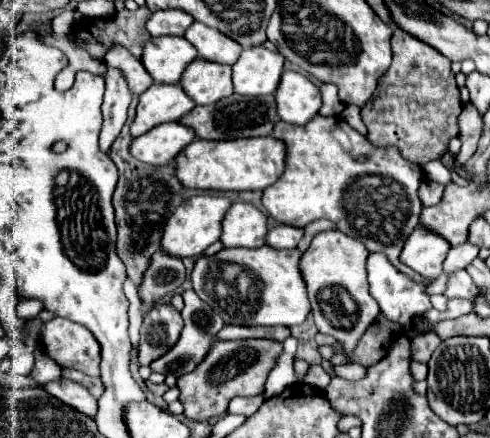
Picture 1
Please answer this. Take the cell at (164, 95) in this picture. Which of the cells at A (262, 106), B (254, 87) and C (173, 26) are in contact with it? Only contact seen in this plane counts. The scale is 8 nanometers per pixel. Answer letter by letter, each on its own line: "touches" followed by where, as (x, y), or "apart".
A: touches (187, 113)
B: apart
C: apart

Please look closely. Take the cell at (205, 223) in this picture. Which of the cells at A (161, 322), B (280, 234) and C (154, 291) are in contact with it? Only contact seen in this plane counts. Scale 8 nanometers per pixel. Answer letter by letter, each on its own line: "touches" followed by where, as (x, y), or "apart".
A: apart
B: apart
C: touches (171, 254)

